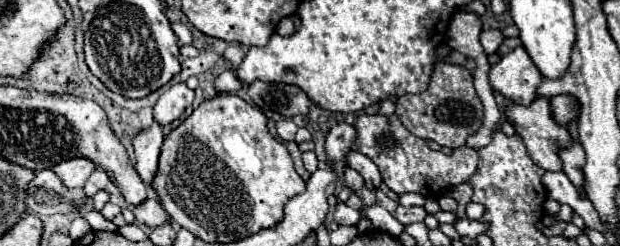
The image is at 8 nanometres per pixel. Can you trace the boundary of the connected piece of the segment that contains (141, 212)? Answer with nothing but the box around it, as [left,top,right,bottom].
[131,189,171,229]

